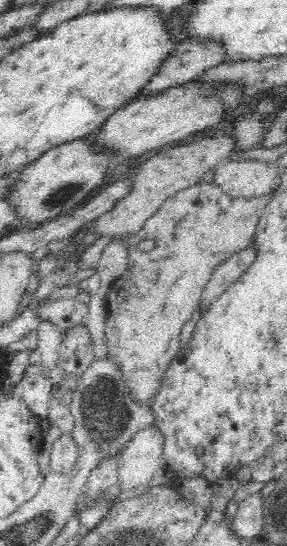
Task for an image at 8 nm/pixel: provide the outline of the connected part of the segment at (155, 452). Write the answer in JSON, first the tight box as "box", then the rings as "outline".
{"box":[116,426,162,490],"outline":[[[152,426],[139,430],[125,447],[119,450],[116,459],[117,486],[123,490],[142,490],[143,486],[148,486],[154,480],[154,474],[162,467],[162,437]]]}

